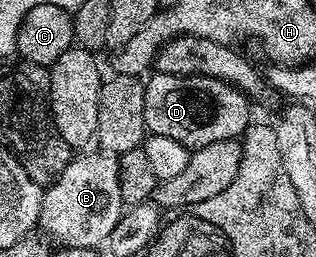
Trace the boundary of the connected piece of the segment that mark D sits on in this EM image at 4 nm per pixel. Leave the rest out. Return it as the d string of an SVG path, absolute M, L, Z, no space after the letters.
M151 72L150 81L145 82L144 91L144 123L150 133L168 135L168 139L176 139L176 143L184 143L186 148L193 151L208 147L208 143L220 143L220 139L238 139L250 128L251 98L236 87L211 77L177 77Z

